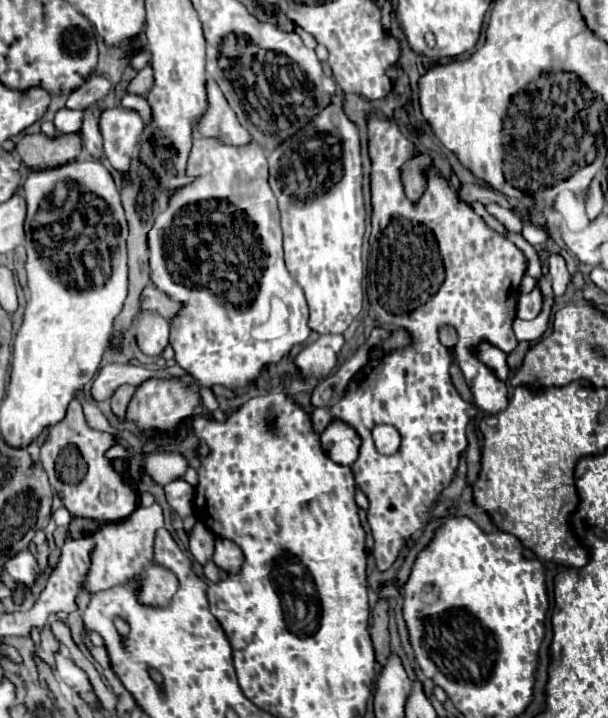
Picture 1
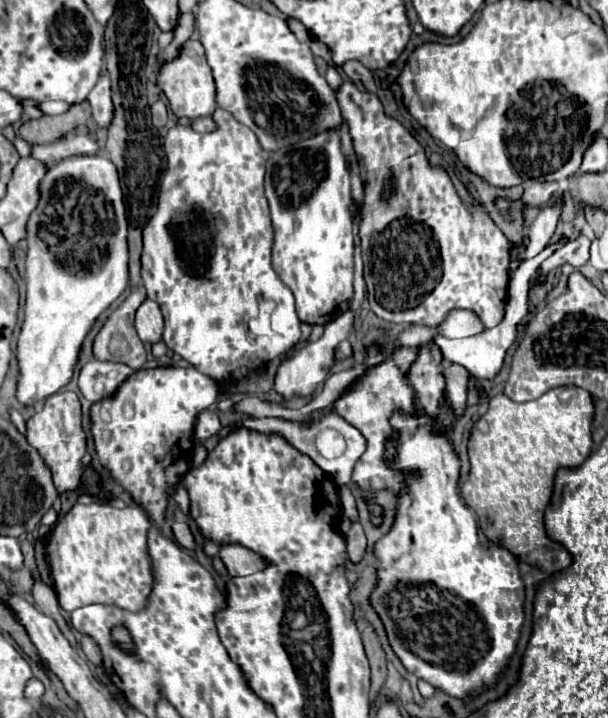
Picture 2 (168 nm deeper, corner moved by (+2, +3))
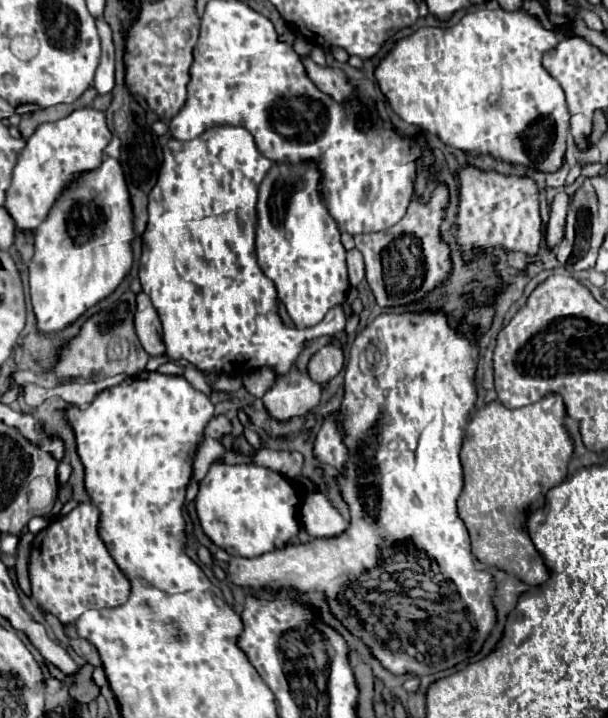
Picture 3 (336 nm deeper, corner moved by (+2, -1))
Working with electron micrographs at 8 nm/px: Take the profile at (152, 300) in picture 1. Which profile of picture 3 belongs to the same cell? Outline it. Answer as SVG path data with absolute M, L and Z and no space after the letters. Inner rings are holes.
M125 291L113 309L103 311L103 317L101 311L91 315L81 325L79 333L57 351L57 363L51 369L57 375L57 379L59 381L71 379L73 383L89 383L113 377L117 373L135 375L137 371L143 371L149 361L149 355L143 351L135 335L133 313L135 313L135 295L131 291Z

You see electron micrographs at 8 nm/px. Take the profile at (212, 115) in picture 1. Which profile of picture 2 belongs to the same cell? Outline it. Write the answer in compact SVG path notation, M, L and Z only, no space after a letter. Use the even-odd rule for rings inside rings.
M187 41L183 45L181 55L175 61L161 67L161 73L157 75L157 83L163 89L163 93L169 97L171 109L177 117L187 117L191 121L199 117L213 117L217 109L217 97L215 97L217 89L199 41Z

